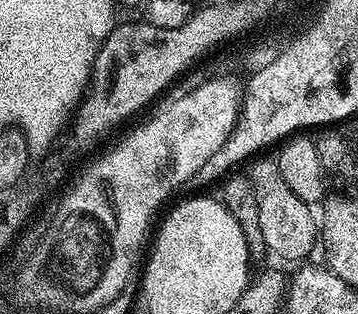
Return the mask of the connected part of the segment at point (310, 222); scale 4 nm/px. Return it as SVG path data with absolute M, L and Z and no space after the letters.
M260 156L250 169L252 187L256 193L258 210L258 227L262 230L262 240L267 246L269 255L277 254L288 262L299 263L307 259L308 253L318 246L318 218L312 215L313 207L309 203L298 200L293 190L282 180L282 172L278 172L278 164L275 157Z

